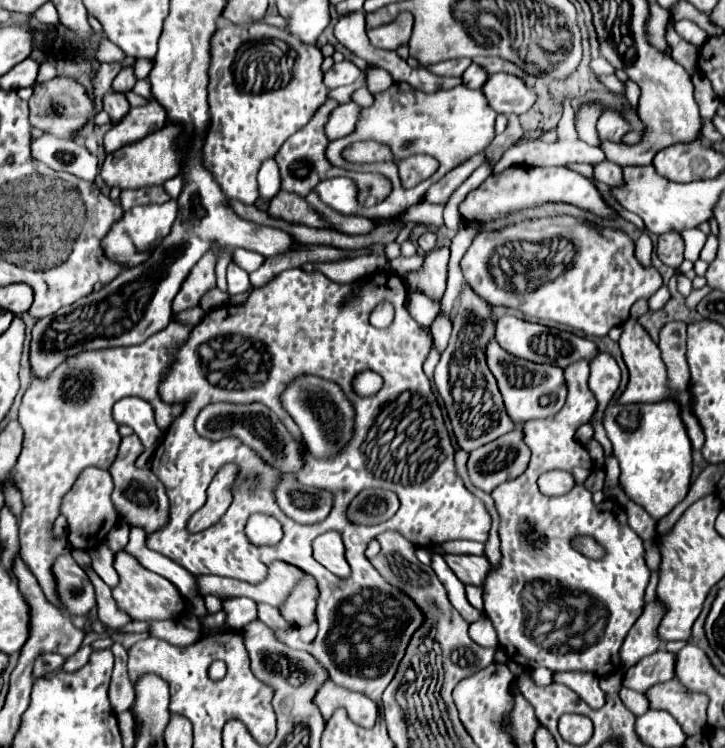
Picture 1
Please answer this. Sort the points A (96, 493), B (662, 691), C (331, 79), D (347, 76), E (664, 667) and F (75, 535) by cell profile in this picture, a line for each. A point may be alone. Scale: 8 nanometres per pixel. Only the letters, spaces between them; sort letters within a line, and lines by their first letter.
A F
B
C D
E

